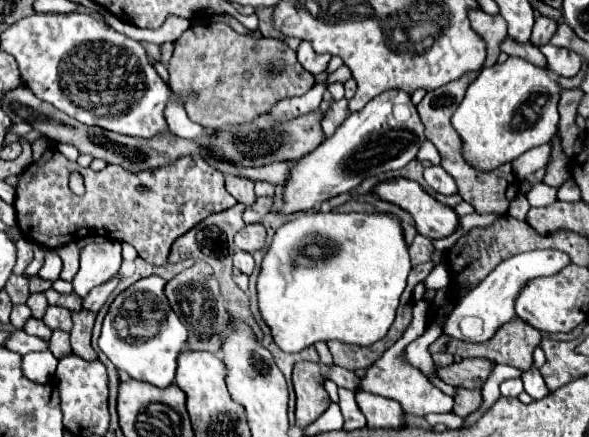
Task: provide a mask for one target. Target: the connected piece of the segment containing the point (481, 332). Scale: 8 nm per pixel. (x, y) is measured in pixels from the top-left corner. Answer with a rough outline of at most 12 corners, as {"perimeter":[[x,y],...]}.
{"perimeter":[[559,250],[503,260],[457,302],[443,334],[487,342],[517,320],[525,280],[571,262]]}

